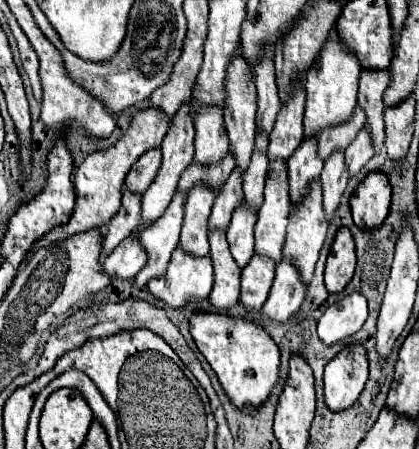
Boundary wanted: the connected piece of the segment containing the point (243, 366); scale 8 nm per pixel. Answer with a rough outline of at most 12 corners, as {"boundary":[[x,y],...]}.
{"boundary":[[195,311],[189,331],[239,409],[279,377],[261,323]]}

